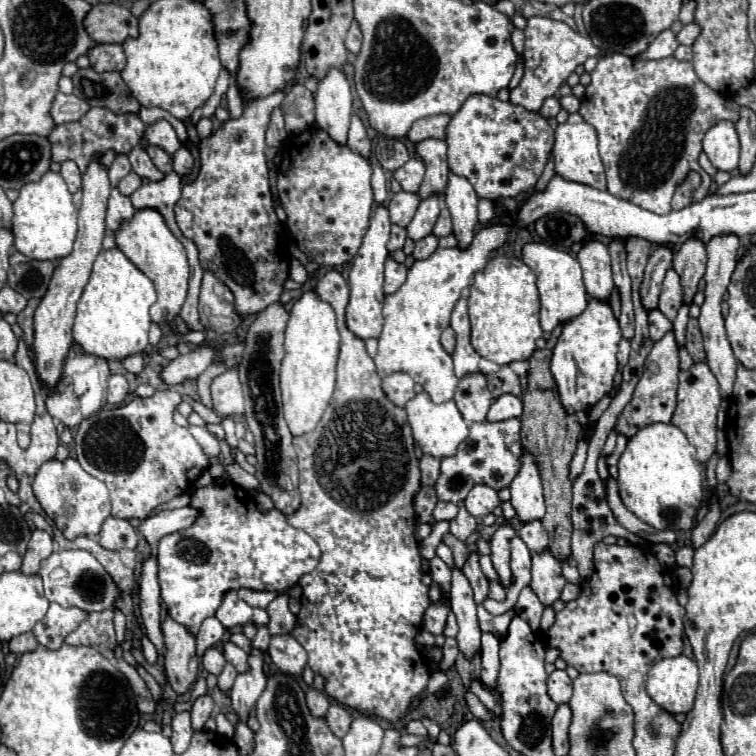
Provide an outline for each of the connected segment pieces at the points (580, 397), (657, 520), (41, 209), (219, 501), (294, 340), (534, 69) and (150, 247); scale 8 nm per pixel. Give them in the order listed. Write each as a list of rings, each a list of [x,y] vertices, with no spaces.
[[[589,300],[589,306],[583,314],[573,318],[563,326],[563,332],[553,348],[551,374],[557,382],[559,400],[565,412],[577,414],[595,406],[605,394],[611,394],[615,374],[617,374],[617,344],[621,340],[619,322],[615,320],[611,306],[605,302]]]
[[[673,424],[641,428],[619,458],[619,496],[627,510],[655,530],[691,530],[703,502],[703,464],[695,460],[695,448]]]
[[[47,172],[35,184],[25,184],[19,198],[13,202],[13,236],[15,248],[31,260],[59,260],[65,258],[77,236],[77,208],[73,206],[71,192],[57,172]]]
[[[213,480],[209,486],[197,488],[191,496],[191,506],[199,512],[199,520],[191,524],[191,528],[167,534],[159,542],[159,586],[161,586],[161,600],[167,614],[183,624],[193,636],[199,632],[199,626],[205,618],[213,616],[223,602],[223,596],[229,590],[255,590],[255,592],[287,592],[293,588],[301,576],[315,570],[319,564],[321,550],[317,542],[303,530],[297,530],[287,524],[285,516],[279,510],[261,512],[253,498],[241,488],[231,482],[217,484]]]
[[[305,292],[291,308],[285,330],[285,358],[281,364],[283,414],[293,436],[311,432],[321,420],[335,390],[335,360],[339,354],[339,332],[333,308],[315,292]]]
[[[529,18],[525,26],[525,74],[517,88],[511,90],[511,102],[519,104],[531,112],[539,112],[543,102],[557,94],[559,86],[569,78],[569,74],[583,64],[587,58],[597,56],[599,48],[593,46],[589,36],[581,36],[571,30],[565,22],[557,22],[551,18]]]
[[[139,210],[129,222],[123,222],[123,226],[115,232],[117,248],[155,284],[157,302],[151,306],[151,322],[165,326],[171,324],[185,300],[187,300],[187,284],[189,284],[189,264],[187,254],[181,242],[169,232],[163,216],[157,210]]]

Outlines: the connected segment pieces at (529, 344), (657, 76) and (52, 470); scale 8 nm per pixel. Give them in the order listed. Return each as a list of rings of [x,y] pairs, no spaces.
[[[491,258],[487,266],[475,274],[467,306],[471,318],[471,344],[483,358],[503,366],[515,360],[527,360],[537,348],[537,340],[543,334],[539,326],[539,292],[533,270],[519,258]]]
[[[611,54],[597,62],[597,68],[591,72],[591,84],[585,88],[579,114],[597,132],[599,154],[607,174],[607,192],[655,214],[671,212],[673,192],[691,170],[701,174],[699,200],[709,194],[711,176],[697,162],[701,154],[701,138],[721,120],[739,120],[739,112],[727,108],[723,96],[697,78],[691,62],[681,62],[673,56],[661,60],[637,60],[623,54]]]
[[[67,458],[65,462],[45,462],[35,476],[33,492],[45,514],[55,522],[55,526],[63,532],[67,540],[73,540],[77,536],[99,534],[103,520],[111,512],[111,498],[107,486],[101,480],[87,474],[73,458]]]

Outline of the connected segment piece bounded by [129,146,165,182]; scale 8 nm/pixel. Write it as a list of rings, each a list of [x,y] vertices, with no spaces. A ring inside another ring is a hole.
[[[137,146],[137,148],[133,148],[133,150],[129,152],[129,162],[131,162],[131,166],[133,166],[133,172],[135,172],[137,176],[149,180],[149,182],[163,180],[163,176],[165,176],[163,172],[159,172],[159,170],[153,166],[153,162],[149,160],[147,152],[145,152],[141,146]]]

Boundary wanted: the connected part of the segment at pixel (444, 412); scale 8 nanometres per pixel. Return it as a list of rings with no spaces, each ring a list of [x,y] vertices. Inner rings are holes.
[[[421,392],[417,394],[407,406],[407,420],[409,420],[409,426],[413,430],[413,438],[415,442],[419,444],[419,448],[423,450],[423,454],[429,454],[429,456],[435,456],[435,458],[447,458],[447,456],[455,456],[457,452],[457,446],[467,438],[469,434],[469,426],[465,424],[465,420],[461,418],[457,406],[453,400],[449,402],[443,402],[443,404],[433,404],[431,398]]]

